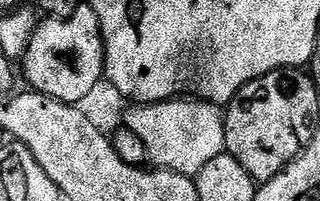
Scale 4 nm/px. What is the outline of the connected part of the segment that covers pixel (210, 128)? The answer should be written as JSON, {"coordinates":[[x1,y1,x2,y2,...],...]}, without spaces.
{"coordinates":[[169,100,129,105,124,112,123,125,145,145,147,161,153,167,195,176,214,156,225,153,224,116,225,111,210,102]]}

